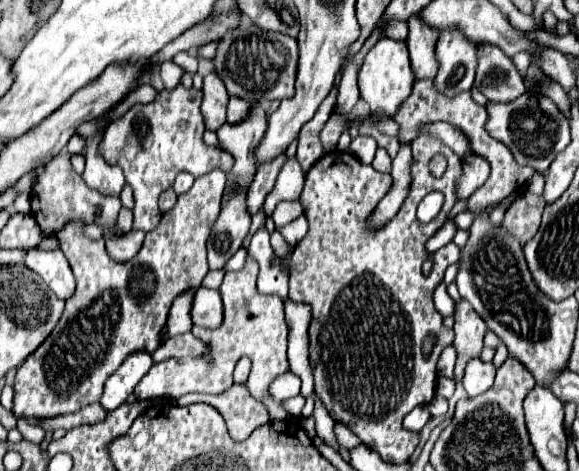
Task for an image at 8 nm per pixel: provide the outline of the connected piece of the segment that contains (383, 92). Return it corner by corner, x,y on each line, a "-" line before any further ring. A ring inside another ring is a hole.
380,38
362,62
362,68
358,72
358,84
360,84
360,94
368,102
372,112
390,118
396,116
398,108
412,94
412,86
414,86
414,72
410,66
406,42
394,38

